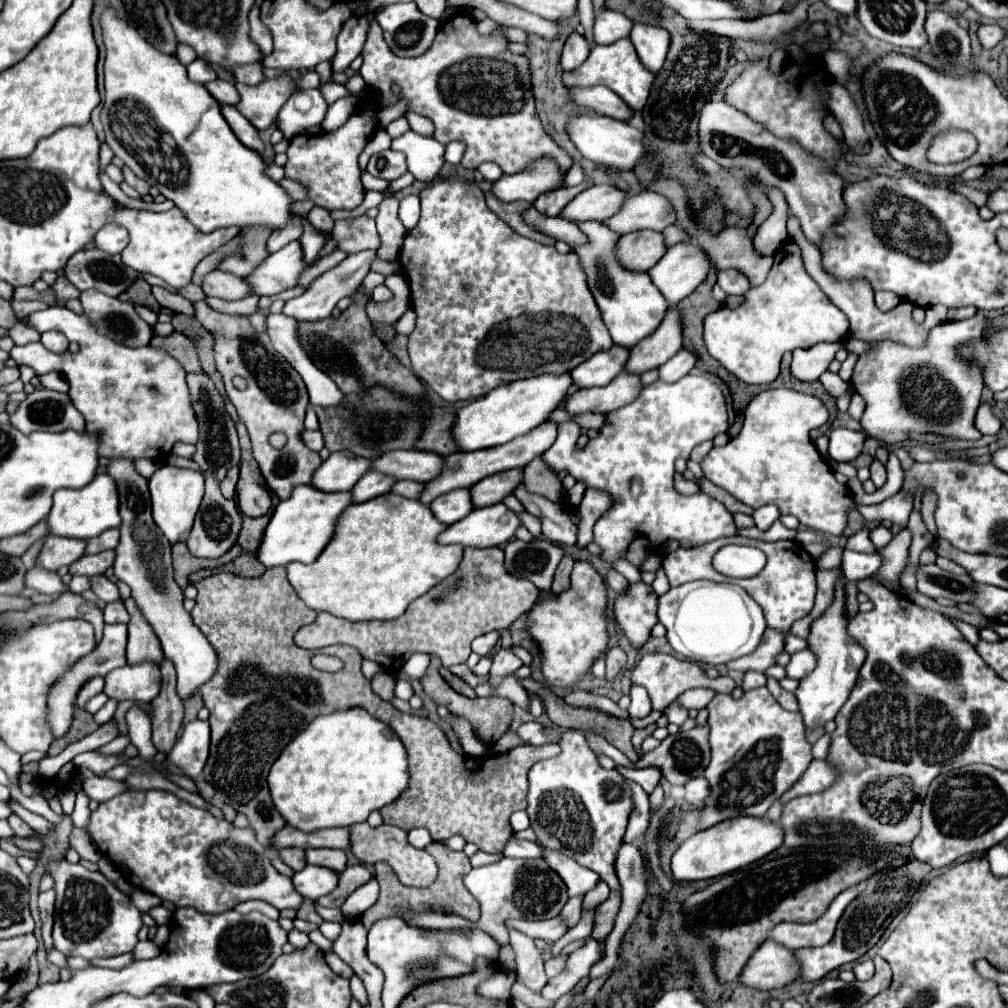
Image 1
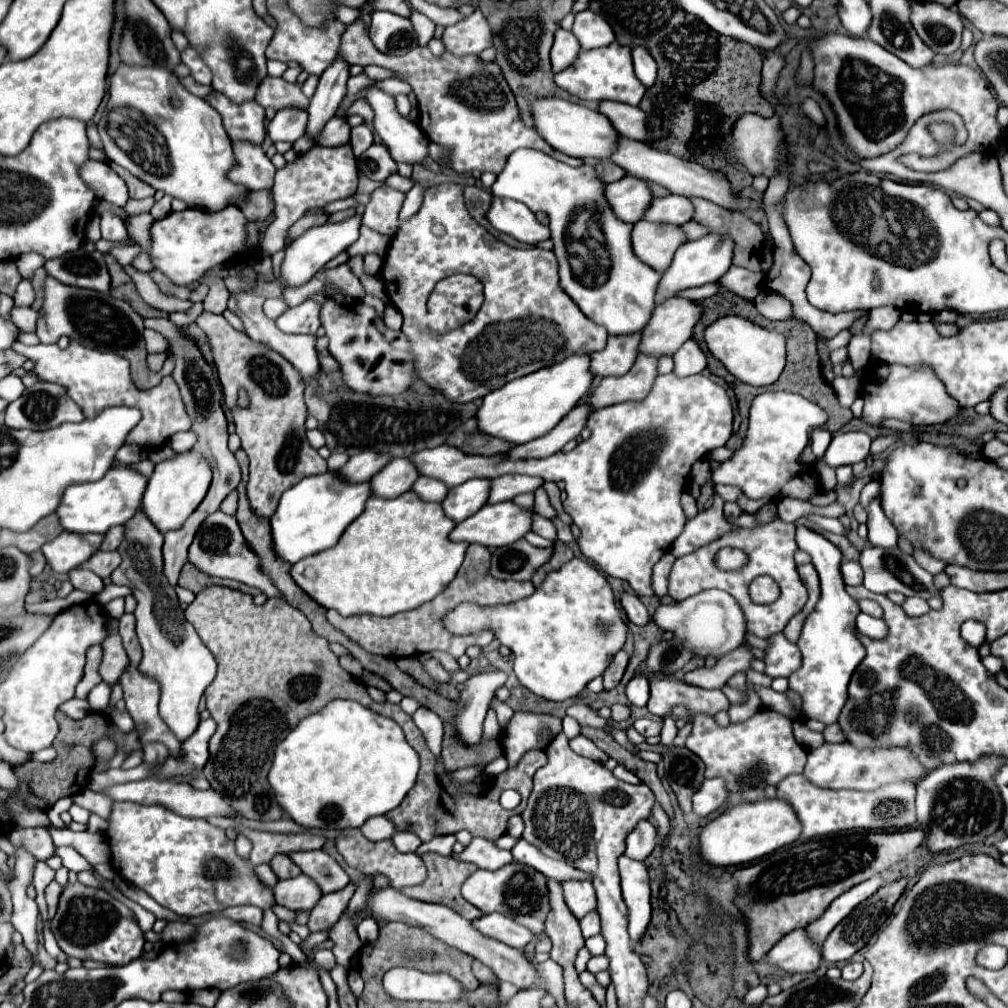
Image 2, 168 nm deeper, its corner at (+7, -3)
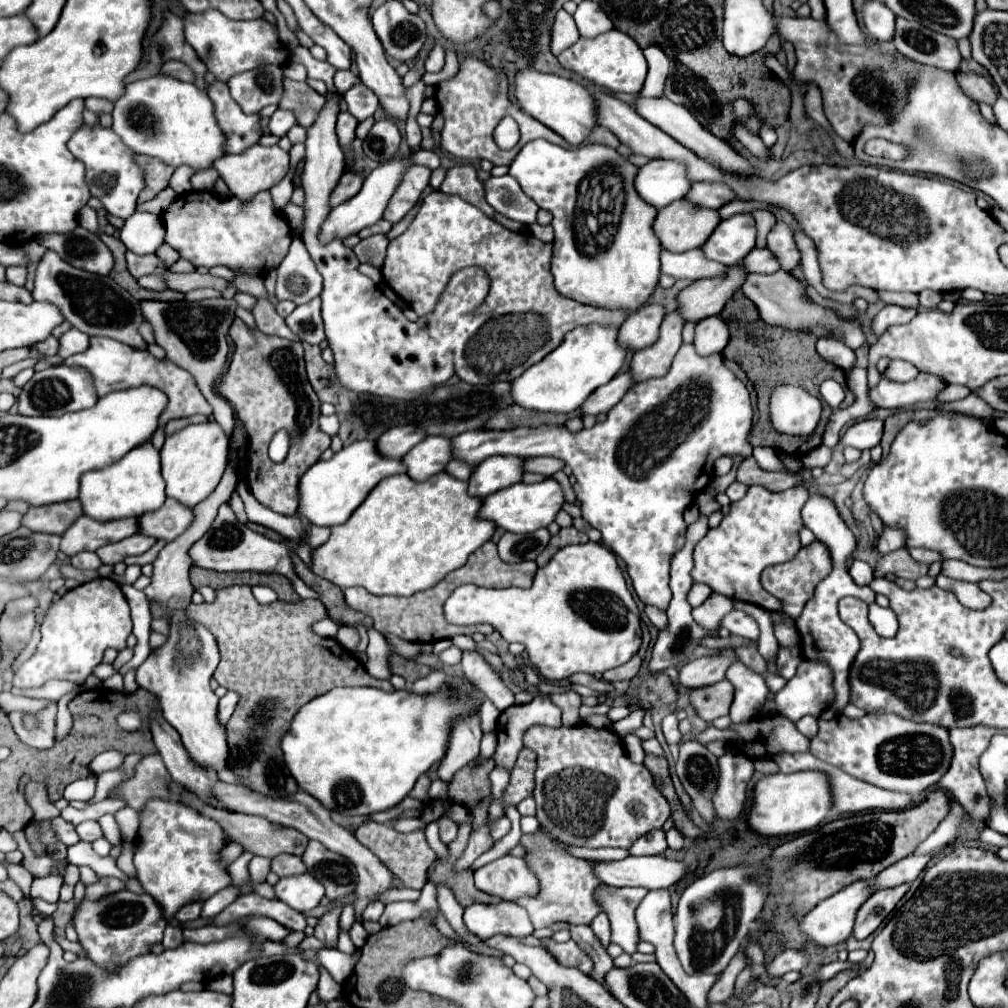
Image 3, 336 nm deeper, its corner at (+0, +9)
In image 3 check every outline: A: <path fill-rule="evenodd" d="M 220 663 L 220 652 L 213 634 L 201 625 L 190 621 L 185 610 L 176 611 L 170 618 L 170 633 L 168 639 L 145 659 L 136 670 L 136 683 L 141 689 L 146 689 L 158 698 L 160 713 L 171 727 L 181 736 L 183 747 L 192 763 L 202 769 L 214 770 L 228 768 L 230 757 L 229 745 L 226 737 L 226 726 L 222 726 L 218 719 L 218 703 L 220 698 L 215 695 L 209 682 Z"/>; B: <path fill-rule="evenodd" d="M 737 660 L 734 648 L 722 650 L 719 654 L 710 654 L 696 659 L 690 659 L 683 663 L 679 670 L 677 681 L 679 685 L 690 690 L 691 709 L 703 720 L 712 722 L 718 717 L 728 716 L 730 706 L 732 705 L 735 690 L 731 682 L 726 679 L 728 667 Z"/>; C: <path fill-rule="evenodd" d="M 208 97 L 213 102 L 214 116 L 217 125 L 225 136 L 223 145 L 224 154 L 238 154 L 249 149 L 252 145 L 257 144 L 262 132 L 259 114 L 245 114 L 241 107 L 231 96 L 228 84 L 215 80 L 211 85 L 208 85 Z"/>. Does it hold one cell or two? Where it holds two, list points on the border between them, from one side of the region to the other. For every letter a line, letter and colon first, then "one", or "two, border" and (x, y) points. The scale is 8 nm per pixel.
A: one
B: two, border (725, 679), (706, 686), (689, 689)
C: one

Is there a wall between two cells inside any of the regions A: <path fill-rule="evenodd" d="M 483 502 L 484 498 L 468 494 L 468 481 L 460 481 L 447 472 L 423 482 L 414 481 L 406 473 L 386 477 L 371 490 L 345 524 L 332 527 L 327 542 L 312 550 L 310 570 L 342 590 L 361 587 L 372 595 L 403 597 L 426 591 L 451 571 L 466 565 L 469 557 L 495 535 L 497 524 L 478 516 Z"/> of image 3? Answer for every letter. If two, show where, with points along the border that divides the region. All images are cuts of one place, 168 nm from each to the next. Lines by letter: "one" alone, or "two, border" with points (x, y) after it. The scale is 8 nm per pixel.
A: one

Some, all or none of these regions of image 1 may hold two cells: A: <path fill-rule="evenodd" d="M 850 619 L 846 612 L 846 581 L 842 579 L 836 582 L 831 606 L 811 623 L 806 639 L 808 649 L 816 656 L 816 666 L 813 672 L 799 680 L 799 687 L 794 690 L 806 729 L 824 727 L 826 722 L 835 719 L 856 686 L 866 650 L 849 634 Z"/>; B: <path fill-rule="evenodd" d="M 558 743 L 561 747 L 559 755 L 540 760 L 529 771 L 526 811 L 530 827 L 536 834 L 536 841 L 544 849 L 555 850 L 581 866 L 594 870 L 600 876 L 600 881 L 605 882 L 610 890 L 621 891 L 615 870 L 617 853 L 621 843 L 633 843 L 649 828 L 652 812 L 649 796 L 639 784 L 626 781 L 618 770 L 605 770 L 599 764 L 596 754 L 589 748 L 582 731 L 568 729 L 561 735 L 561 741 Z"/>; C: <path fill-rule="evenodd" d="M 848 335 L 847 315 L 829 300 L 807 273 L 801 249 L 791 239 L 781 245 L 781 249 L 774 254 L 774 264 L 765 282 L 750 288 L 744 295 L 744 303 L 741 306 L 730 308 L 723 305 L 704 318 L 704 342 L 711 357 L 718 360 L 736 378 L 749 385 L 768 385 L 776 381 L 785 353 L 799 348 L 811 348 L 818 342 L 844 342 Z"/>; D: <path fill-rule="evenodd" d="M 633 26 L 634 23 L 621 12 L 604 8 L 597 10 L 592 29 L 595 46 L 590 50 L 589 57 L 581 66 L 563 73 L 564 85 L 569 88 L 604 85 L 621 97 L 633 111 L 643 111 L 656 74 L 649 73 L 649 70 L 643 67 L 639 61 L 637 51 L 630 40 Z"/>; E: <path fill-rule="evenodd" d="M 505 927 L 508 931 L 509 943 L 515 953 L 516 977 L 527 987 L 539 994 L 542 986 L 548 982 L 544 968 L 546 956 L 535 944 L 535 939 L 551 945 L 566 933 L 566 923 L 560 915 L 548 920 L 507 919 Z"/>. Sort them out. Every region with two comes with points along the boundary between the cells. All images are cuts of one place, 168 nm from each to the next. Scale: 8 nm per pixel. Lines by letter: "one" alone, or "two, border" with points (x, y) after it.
A: one
B: two, border (628, 781), (627, 783), (632, 792), (633, 807), (628, 816), (623, 836), (624, 842)
C: one
D: two, border (629, 37), (625, 36), (611, 43), (595, 45)
E: two, border (507, 930), (509, 928), (517, 929), (534, 940)

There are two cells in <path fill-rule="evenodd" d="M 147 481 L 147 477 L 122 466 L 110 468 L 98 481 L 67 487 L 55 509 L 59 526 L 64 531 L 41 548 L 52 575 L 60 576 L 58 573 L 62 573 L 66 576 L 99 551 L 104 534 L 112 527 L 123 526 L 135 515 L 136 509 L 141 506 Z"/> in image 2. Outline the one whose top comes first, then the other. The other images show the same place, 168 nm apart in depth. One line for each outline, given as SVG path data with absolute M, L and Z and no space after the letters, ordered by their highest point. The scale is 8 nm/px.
M127 467L110 468L105 475L91 483L81 483L66 488L55 515L59 526L70 533L105 534L112 527L124 525L141 506L148 478Z
M62 531L55 539L43 545L41 553L52 575L60 576L58 573L62 573L62 576L66 576L70 570L79 568L81 563L99 551L103 537L104 534Z

